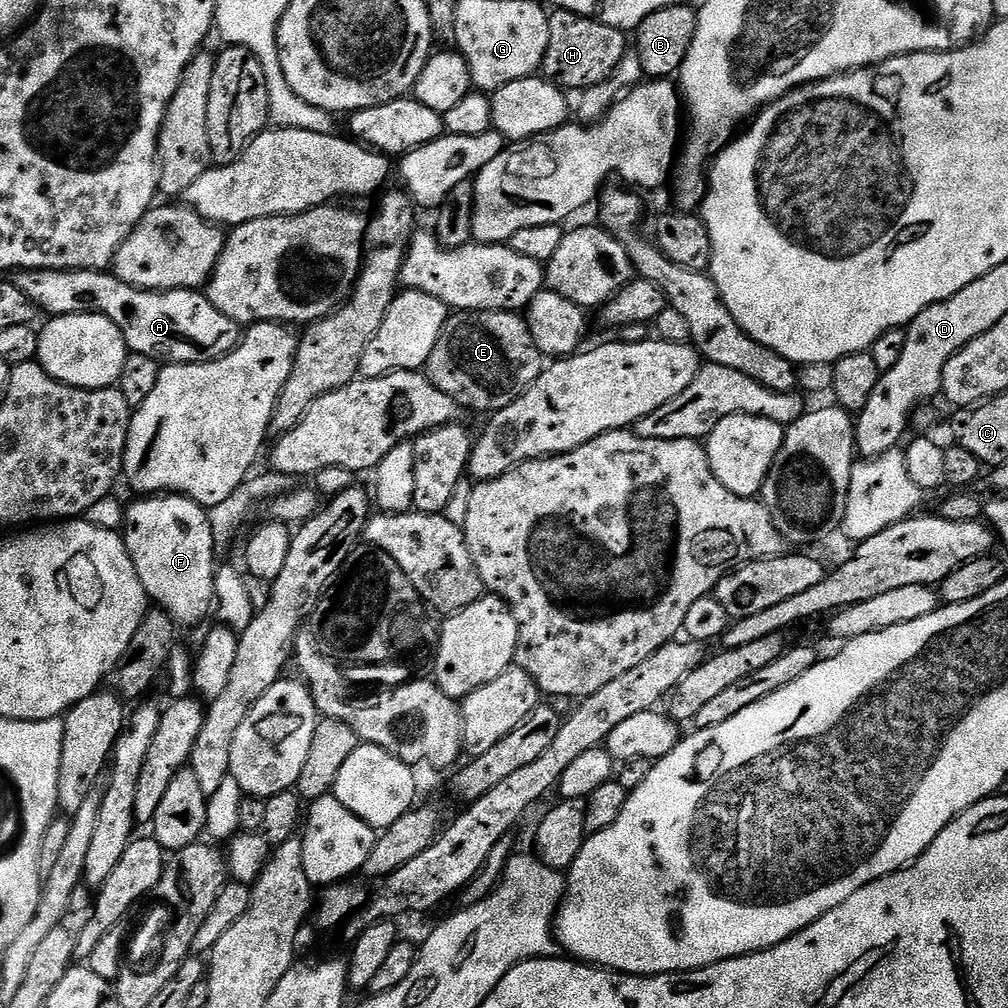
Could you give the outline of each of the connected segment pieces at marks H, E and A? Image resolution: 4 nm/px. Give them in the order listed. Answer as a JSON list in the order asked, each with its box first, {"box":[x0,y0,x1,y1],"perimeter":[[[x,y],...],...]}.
[{"box":[542,10,630,90],"perimeter":[[[556,10],[548,17],[550,22],[550,46],[546,46],[546,58],[542,76],[552,81],[557,88],[585,90],[598,83],[606,82],[630,50],[630,40],[625,33],[614,26],[606,26],[588,16]]]},{"box":[426,311,546,414],"perimeter":[[[457,311],[449,315],[444,324],[438,342],[434,342],[434,350],[426,365],[428,381],[442,394],[450,394],[461,409],[472,412],[491,414],[510,406],[540,377],[546,367],[545,357],[538,350],[534,338],[528,329],[528,321],[520,312],[470,312]]]},{"box":[14,271,242,364],"perimeter":[[[111,271],[103,272],[17,272],[14,276],[14,282],[18,286],[18,290],[22,290],[22,294],[26,294],[26,298],[30,298],[36,303],[37,309],[41,313],[48,312],[49,317],[68,316],[72,312],[93,312],[99,316],[110,318],[110,322],[114,322],[114,326],[118,326],[118,330],[122,330],[122,338],[128,344],[129,352],[137,352],[138,354],[146,354],[150,358],[167,362],[170,364],[205,364],[207,360],[216,360],[220,356],[225,356],[228,352],[235,350],[237,344],[242,339],[241,325],[234,323],[230,318],[226,318],[226,314],[222,314],[222,310],[218,310],[209,302],[207,295],[200,290],[189,290],[179,288],[173,292],[142,292],[139,288],[130,286],[126,282],[122,282]]]}]

